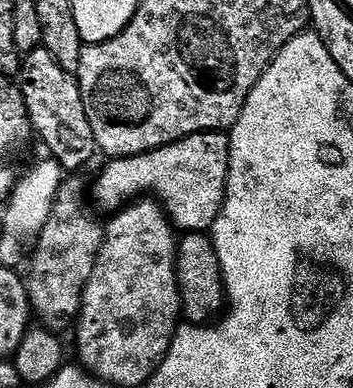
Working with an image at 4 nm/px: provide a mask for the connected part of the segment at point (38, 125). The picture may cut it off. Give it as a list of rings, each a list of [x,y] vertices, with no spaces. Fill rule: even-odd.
[[[40,47],[22,58],[17,84],[34,136],[43,140],[53,160],[65,171],[79,171],[82,165],[89,164],[97,154],[97,146],[93,127],[89,127],[89,115],[85,115],[76,74],[65,71],[47,49]]]

